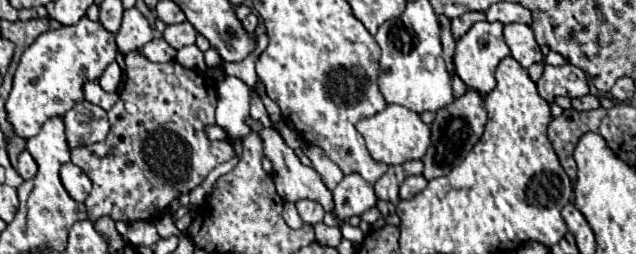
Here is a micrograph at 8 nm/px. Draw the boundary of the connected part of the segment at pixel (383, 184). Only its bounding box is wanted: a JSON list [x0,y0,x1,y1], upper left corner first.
[374,165,410,203]

